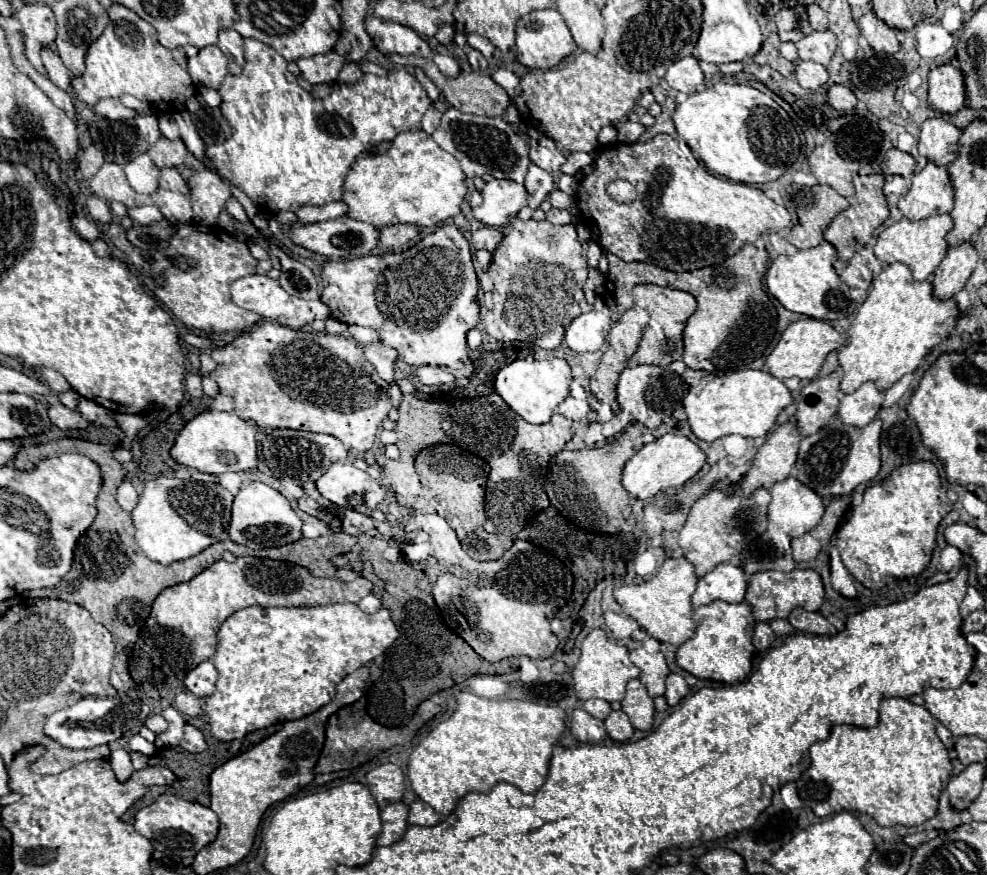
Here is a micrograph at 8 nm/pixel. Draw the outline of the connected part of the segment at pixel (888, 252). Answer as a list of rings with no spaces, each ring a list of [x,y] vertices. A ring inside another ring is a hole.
[[[948,213],[936,215],[936,217],[928,217],[928,219],[920,219],[920,221],[908,221],[908,219],[900,219],[898,223],[886,227],[880,235],[878,235],[878,243],[874,247],[874,255],[882,261],[882,263],[894,263],[900,261],[904,265],[908,265],[912,269],[914,279],[924,281],[930,279],[936,271],[936,267],[942,263],[946,251],[948,251],[948,243],[946,243],[946,233],[952,229],[954,221]]]

